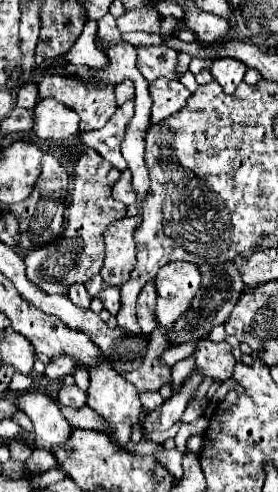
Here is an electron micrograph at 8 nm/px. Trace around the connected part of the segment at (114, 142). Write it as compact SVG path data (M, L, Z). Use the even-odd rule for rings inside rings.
M125 102L125 106L121 106L121 110L117 110L101 130L81 132L79 142L83 144L83 148L91 148L99 152L117 170L125 172L127 164L125 158L121 158L119 146L121 146L121 134L125 134L125 126L129 118L133 118L133 102Z

